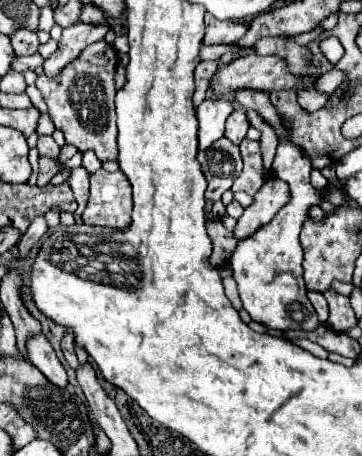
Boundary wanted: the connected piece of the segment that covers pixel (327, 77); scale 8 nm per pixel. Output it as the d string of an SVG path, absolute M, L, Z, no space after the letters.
M330 69L328 73L324 73L324 75L320 77L316 91L326 93L326 95L332 95L332 93L338 89L338 85L340 85L342 81L344 81L344 73L338 71L338 69Z

